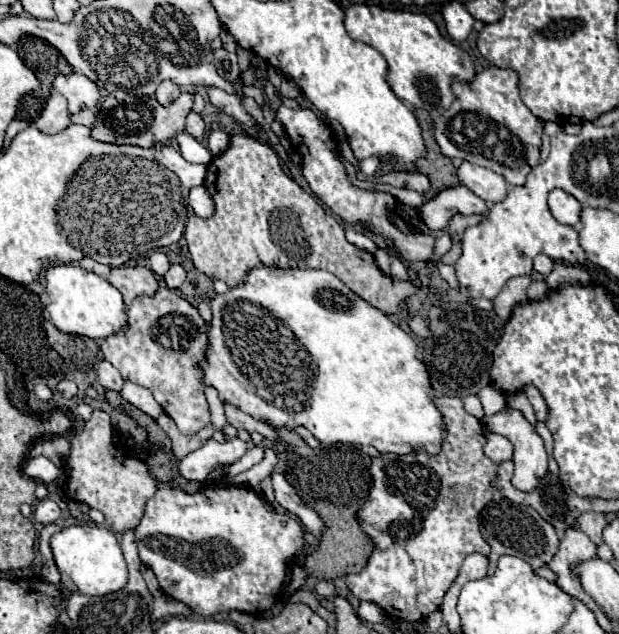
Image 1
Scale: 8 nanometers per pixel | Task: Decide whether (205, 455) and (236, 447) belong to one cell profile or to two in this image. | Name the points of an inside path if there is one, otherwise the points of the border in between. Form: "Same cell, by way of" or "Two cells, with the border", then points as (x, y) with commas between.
Same cell, by way of (232, 455)

